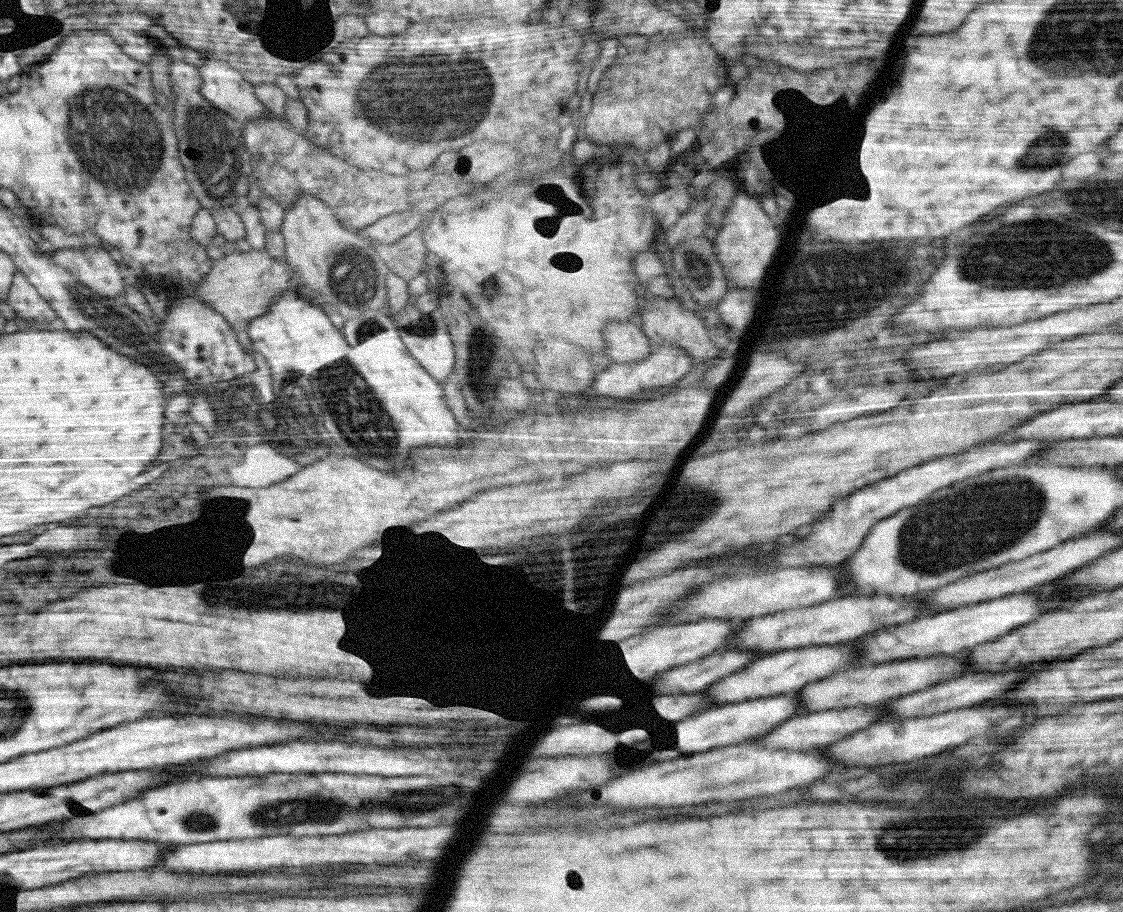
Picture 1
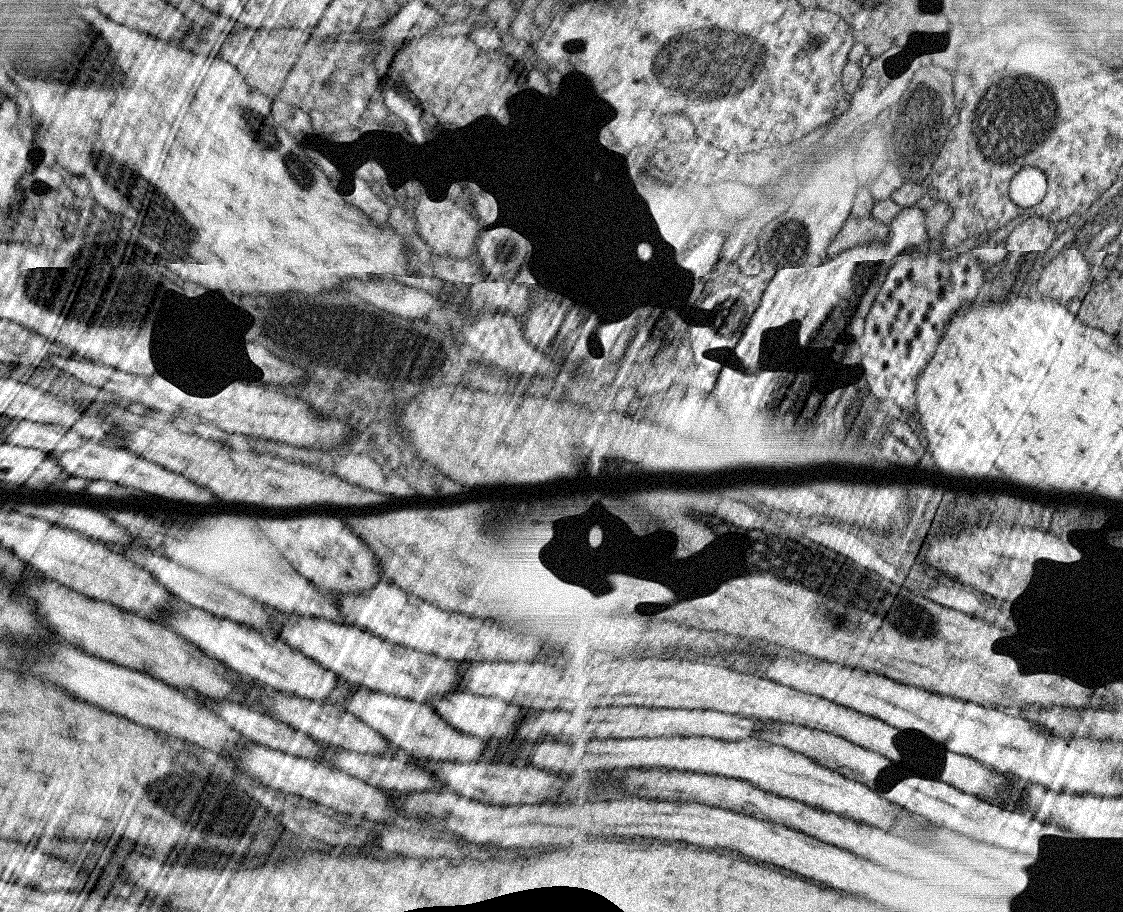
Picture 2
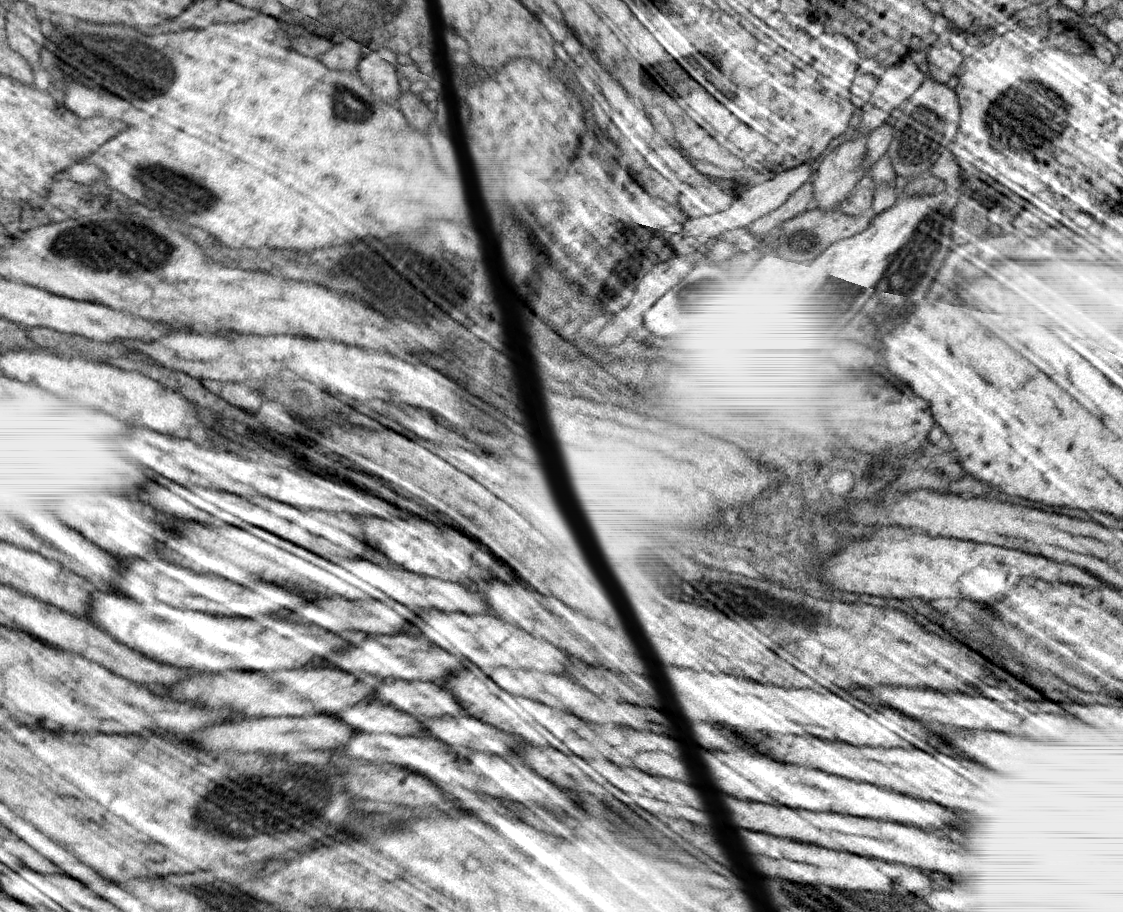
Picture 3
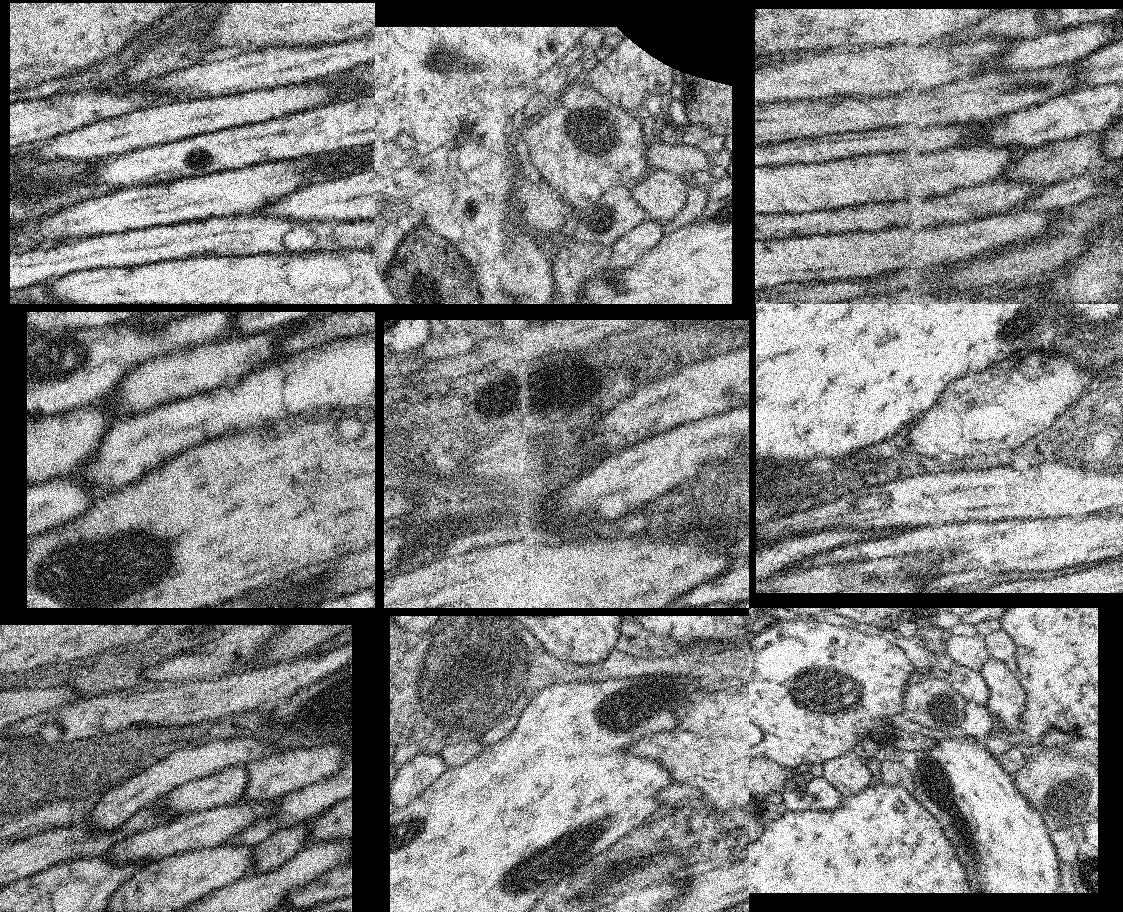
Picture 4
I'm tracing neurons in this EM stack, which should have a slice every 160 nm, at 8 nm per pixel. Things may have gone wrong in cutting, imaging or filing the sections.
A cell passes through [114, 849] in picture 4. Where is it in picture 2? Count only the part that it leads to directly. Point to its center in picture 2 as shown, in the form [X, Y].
[27, 468]

